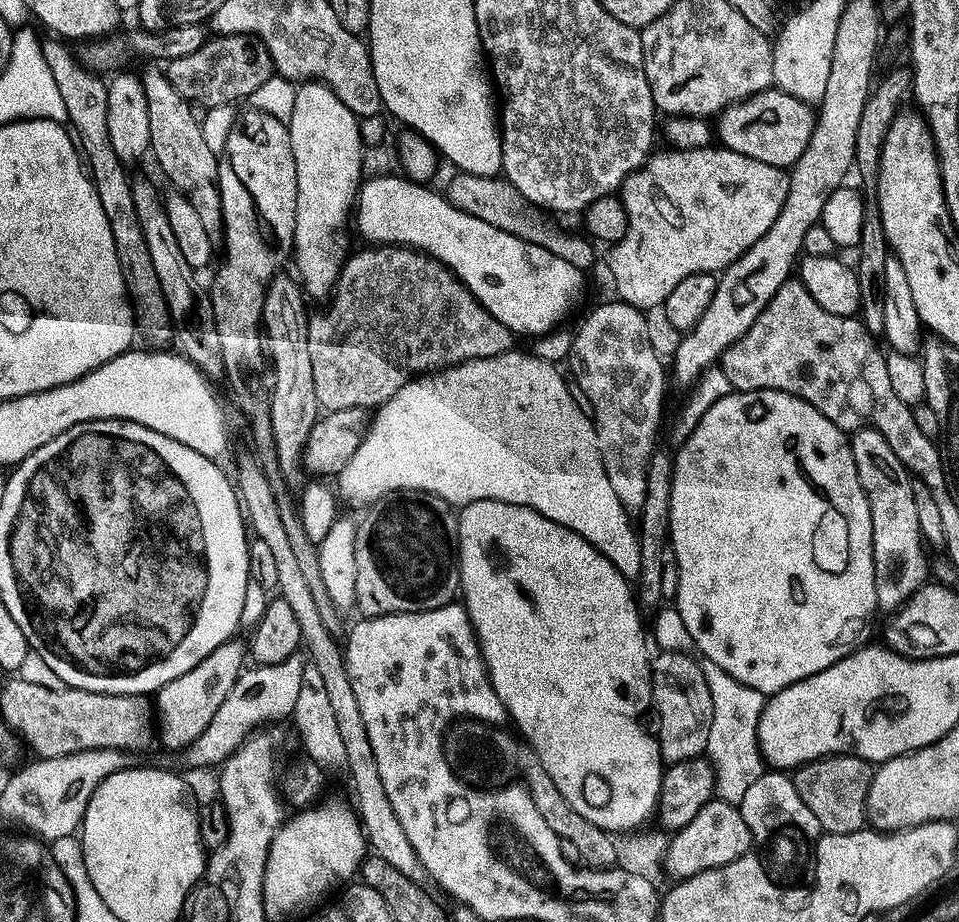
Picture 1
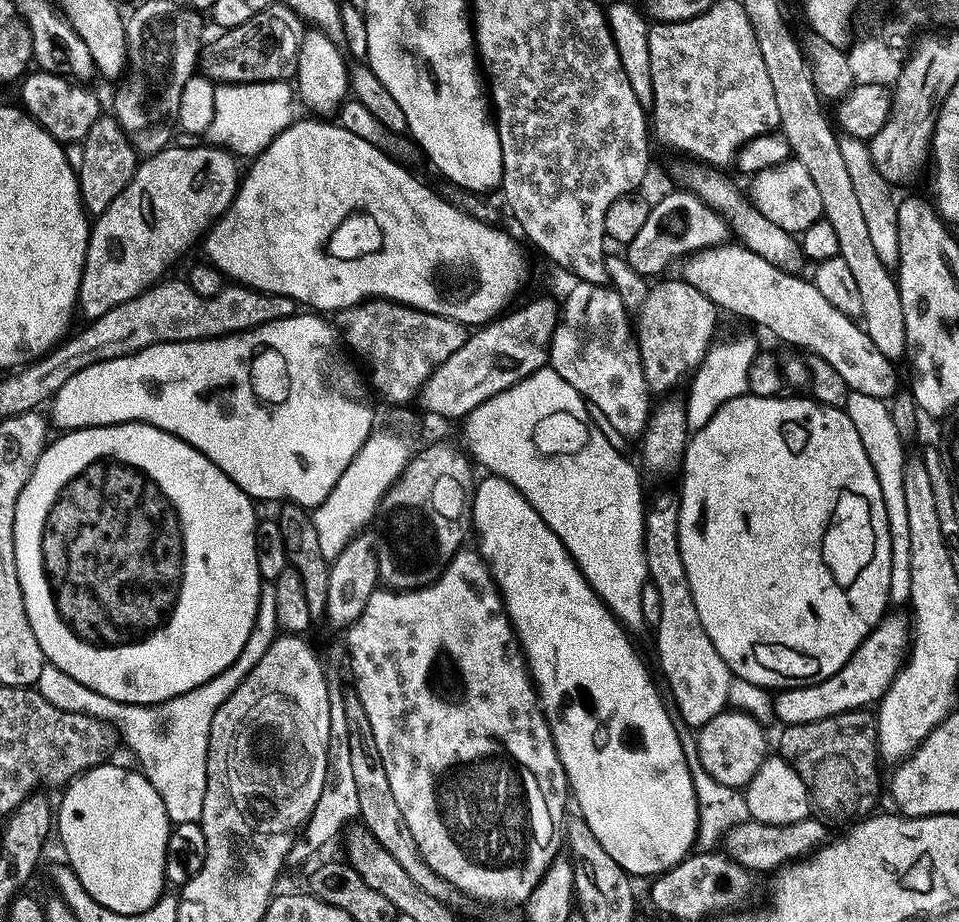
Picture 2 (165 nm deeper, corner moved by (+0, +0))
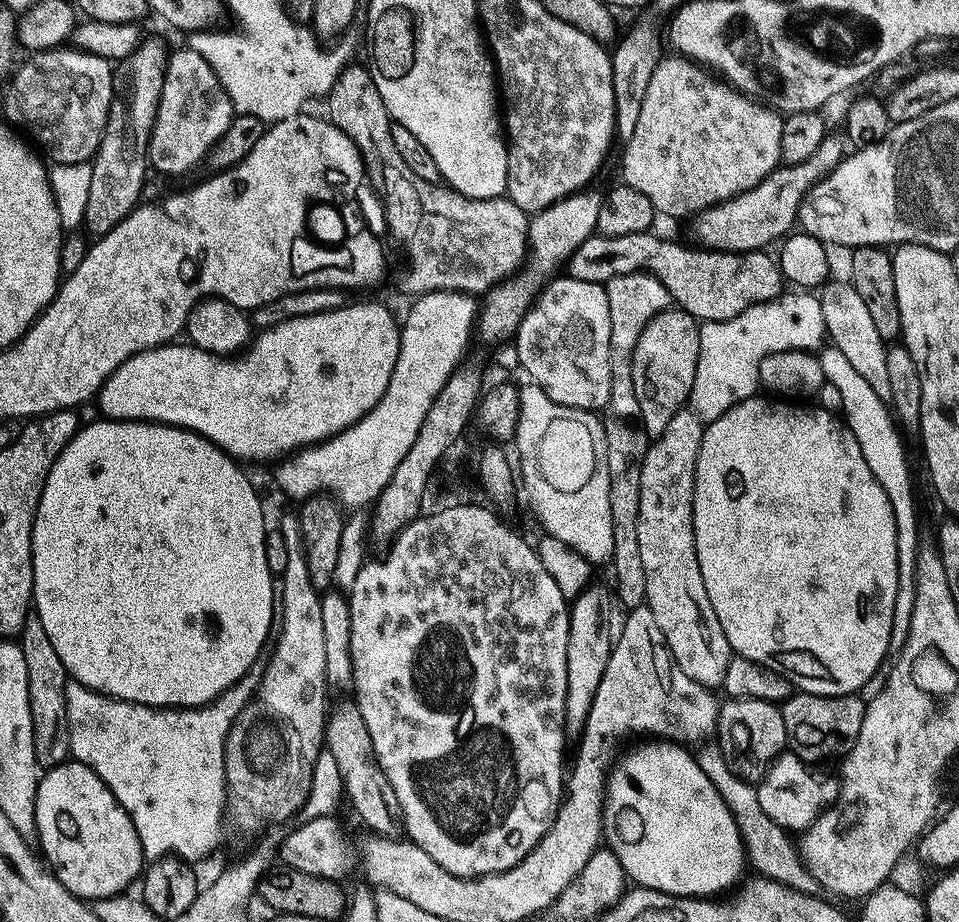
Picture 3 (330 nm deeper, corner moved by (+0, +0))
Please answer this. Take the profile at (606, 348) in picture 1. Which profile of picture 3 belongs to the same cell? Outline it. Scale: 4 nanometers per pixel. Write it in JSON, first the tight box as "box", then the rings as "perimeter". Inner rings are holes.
{"box":[514,278,612,413],"perimeter":[[[563,278],[564,280],[553,279],[536,297],[536,301],[531,309],[525,314],[520,329],[514,337],[514,347],[516,349],[516,359],[519,367],[525,368],[532,377],[531,383],[543,388],[544,393],[548,395],[554,402],[558,402],[558,406],[570,406],[577,408],[583,412],[603,413],[607,409],[610,402],[610,390],[612,389],[612,371],[610,370],[610,298],[608,297],[607,287],[603,284],[591,284],[590,282],[582,282],[581,280],[573,280],[571,278]]]}

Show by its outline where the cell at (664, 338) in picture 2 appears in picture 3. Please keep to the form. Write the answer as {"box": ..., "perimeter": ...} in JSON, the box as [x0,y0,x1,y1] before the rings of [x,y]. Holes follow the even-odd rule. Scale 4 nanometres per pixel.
{"box":[632,310,702,437],"perimeter":[[[669,310],[658,314],[646,326],[642,338],[638,338],[632,363],[634,394],[638,394],[638,407],[642,409],[642,422],[649,437],[666,434],[670,422],[689,407],[702,354],[701,327],[701,321],[689,312]]]}

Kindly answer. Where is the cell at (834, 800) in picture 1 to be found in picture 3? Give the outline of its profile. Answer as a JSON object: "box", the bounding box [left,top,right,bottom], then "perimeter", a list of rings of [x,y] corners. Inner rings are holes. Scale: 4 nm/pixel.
{"box":[782,694,868,762],"perimeter":[[[796,694],[787,704],[783,705],[782,711],[788,727],[788,739],[794,745],[795,755],[805,762],[828,760],[831,756],[838,755],[840,751],[843,753],[845,749],[855,744],[856,739],[862,734],[862,726],[868,717],[868,705],[859,695],[809,696]]]}

